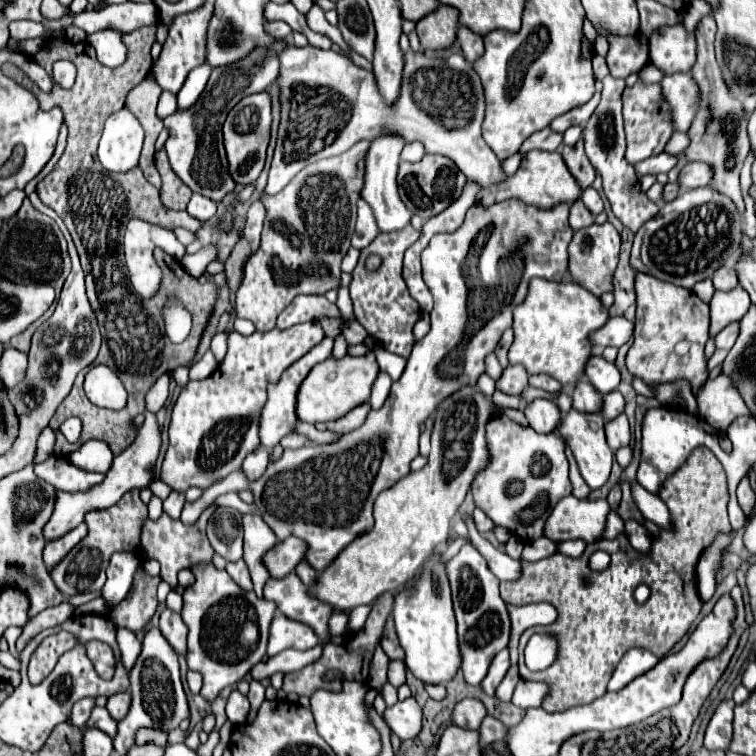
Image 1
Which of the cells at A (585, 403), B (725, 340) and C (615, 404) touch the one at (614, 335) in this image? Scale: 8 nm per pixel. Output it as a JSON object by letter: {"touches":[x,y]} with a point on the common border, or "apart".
{"A":"apart","B":"apart","C":"apart"}

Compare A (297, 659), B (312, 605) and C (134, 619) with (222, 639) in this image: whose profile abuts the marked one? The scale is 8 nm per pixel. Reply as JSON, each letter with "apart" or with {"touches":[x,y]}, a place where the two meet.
{"A":{"touches":[255,665]},"B":{"touches":[271,601]},"C":"apart"}

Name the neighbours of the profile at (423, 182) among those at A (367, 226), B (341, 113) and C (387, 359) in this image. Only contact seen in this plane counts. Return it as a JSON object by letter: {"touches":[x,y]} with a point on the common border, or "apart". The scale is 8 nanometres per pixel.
{"A":"apart","B":{"touches":[453,162]},"C":"apart"}

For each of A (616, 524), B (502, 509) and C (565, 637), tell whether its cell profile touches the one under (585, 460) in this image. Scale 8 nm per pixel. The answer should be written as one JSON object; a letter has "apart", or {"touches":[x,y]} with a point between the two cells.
{"A":"apart","B":{"touches":[560,436]},"C":"apart"}

